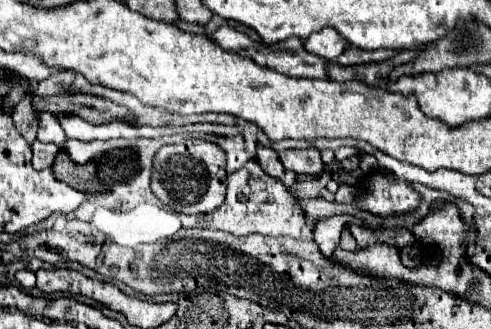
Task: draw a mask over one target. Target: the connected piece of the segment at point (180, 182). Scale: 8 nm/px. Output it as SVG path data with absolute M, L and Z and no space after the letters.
M189 138L181 144L169 144L159 148L153 158L151 192L179 214L207 214L219 208L225 200L227 172L225 152L207 140Z

